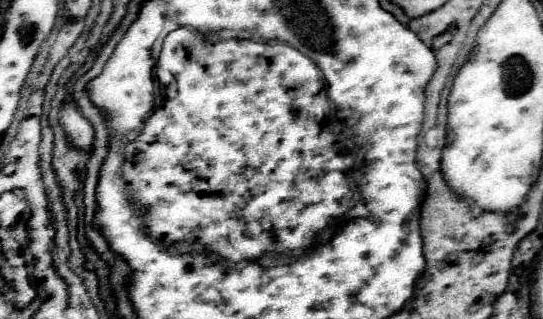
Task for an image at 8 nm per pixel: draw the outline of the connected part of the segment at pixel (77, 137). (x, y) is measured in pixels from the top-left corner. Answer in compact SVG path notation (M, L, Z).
M70 96L64 108L60 110L60 122L64 122L64 132L72 138L72 146L80 150L90 150L94 144L94 128L92 124L80 114L74 98Z

